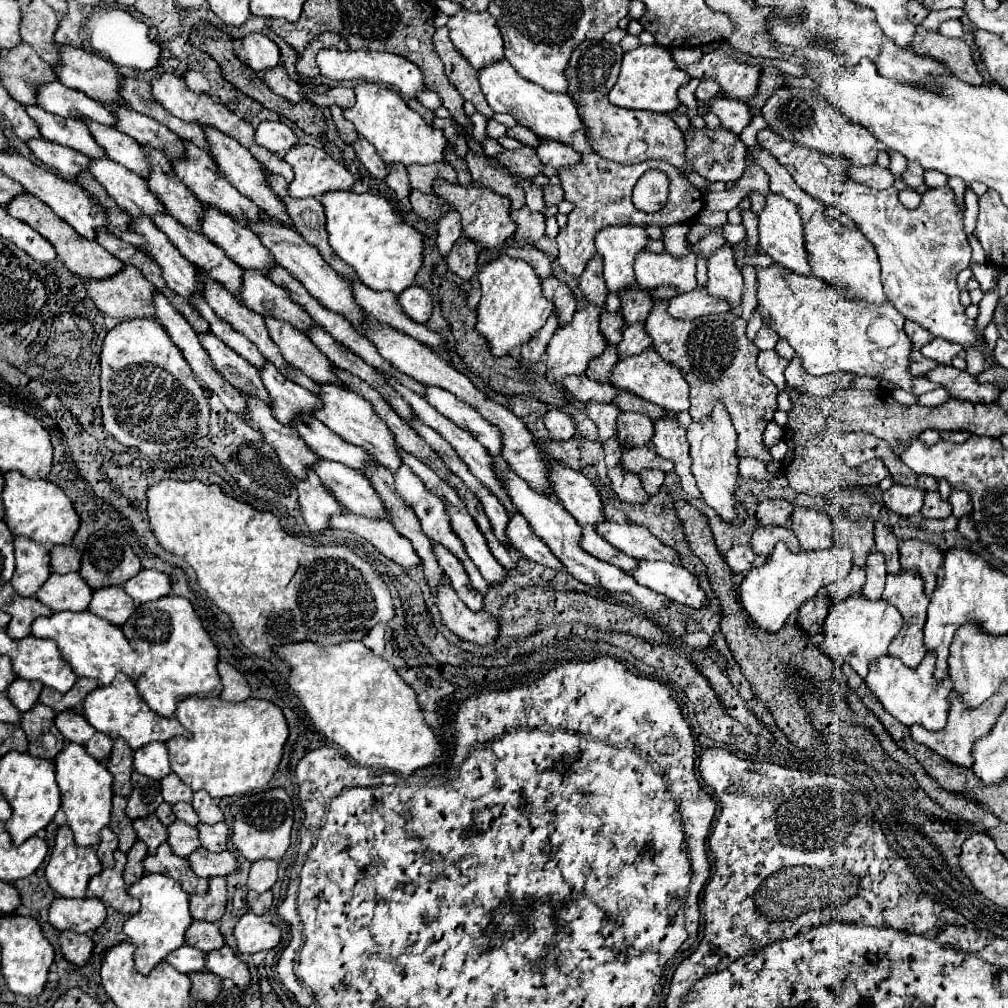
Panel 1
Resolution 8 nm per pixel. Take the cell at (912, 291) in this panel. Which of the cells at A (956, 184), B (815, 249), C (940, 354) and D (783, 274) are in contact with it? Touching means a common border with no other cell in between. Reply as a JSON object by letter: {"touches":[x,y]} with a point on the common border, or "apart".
{"A":{"touches":[956,198]},"B":{"touches":[792,176]},"C":{"touches":[950,340]},"D":{"touches":[896,309]}}

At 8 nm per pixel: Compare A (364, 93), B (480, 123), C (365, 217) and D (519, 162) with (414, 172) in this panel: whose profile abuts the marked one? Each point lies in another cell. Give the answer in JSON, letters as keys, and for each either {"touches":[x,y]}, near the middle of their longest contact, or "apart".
{"A":{"touches":[424,164]},"B":"apart","C":"apart","D":"apart"}

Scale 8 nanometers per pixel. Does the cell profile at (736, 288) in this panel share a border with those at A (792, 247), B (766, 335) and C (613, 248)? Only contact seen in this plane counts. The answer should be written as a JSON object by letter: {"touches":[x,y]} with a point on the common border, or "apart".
{"A":"apart","B":"apart","C":"apart"}

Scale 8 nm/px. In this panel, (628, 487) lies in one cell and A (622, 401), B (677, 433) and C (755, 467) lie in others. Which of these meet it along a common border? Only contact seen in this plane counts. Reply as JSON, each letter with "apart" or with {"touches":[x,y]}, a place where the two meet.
{"A":"apart","B":"apart","C":"apart"}

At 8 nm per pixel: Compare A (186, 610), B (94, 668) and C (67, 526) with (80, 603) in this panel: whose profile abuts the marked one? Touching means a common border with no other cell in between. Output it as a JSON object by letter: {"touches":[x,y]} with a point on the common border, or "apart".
{"A":"apart","B":{"touches":[69,611]},"C":"apart"}

